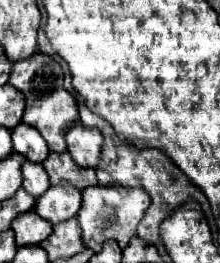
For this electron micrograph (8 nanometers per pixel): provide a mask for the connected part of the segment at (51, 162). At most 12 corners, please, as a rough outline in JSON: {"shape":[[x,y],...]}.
{"shape":[[50,152],[44,168],[60,182],[96,186],[94,168],[78,168],[68,152]]}

